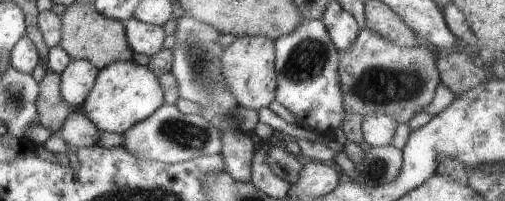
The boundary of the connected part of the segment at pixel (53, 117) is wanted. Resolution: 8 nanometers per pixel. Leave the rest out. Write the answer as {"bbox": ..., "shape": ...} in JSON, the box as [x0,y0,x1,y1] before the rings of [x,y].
{"bbox":[37,70,74,134],"shape":[[[48,70],[39,83],[37,109],[40,124],[44,125],[50,134],[58,134],[67,118],[74,112],[74,108],[61,97],[60,85],[60,75]]]}

